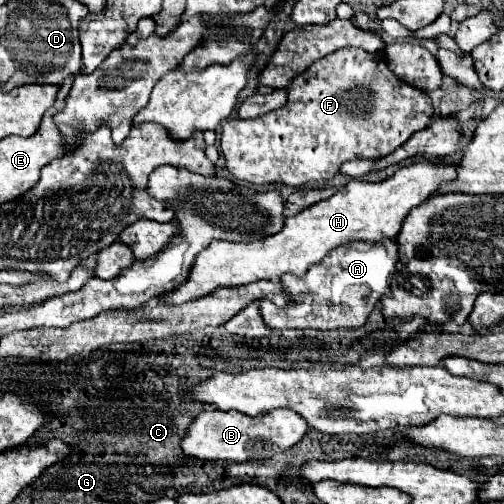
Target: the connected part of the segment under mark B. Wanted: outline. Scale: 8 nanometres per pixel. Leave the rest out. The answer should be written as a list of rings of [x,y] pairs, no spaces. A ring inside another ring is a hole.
[[[205,409],[191,423],[191,429],[181,441],[181,449],[197,459],[205,461],[251,461],[251,459],[267,459],[279,451],[291,449],[299,443],[309,431],[307,421],[295,413],[293,409],[273,409],[259,417],[247,417],[239,411],[219,411]],[[255,437],[255,441],[253,441]]]

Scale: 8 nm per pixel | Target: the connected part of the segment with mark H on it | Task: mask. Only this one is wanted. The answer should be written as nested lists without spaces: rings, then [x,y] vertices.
[[[419,159],[417,163],[411,163],[407,167],[401,167],[399,171],[395,171],[393,177],[385,179],[385,181],[363,181],[363,179],[351,179],[345,187],[341,187],[333,197],[319,201],[315,205],[311,205],[309,209],[303,209],[291,217],[285,219],[285,227],[277,233],[277,235],[269,235],[265,239],[257,239],[253,243],[229,243],[229,241],[213,241],[207,249],[203,249],[203,253],[199,253],[199,257],[195,259],[195,265],[191,269],[191,277],[187,279],[187,285],[179,287],[175,293],[169,293],[167,297],[161,297],[165,303],[187,303],[199,297],[205,297],[209,293],[213,293],[217,287],[239,287],[239,285],[247,285],[247,283],[255,283],[261,279],[269,279],[269,281],[281,281],[281,275],[285,273],[293,273],[297,277],[301,277],[303,273],[307,273],[307,269],[315,263],[319,263],[331,249],[343,245],[343,243],[351,243],[351,241],[383,241],[383,237],[387,239],[395,239],[401,231],[403,219],[405,215],[421,205],[425,199],[429,199],[441,183],[453,181],[457,175],[457,161],[431,161],[431,159]]]

